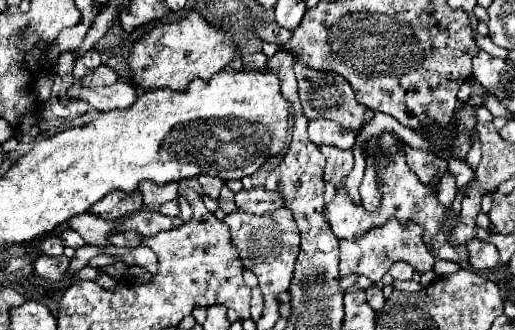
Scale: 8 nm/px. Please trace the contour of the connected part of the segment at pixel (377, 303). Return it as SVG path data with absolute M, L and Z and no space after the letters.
M370 286L366 290L366 298L368 298L368 304L374 308L374 310L382 310L384 306L384 296L382 296L382 290L376 288L376 286Z

